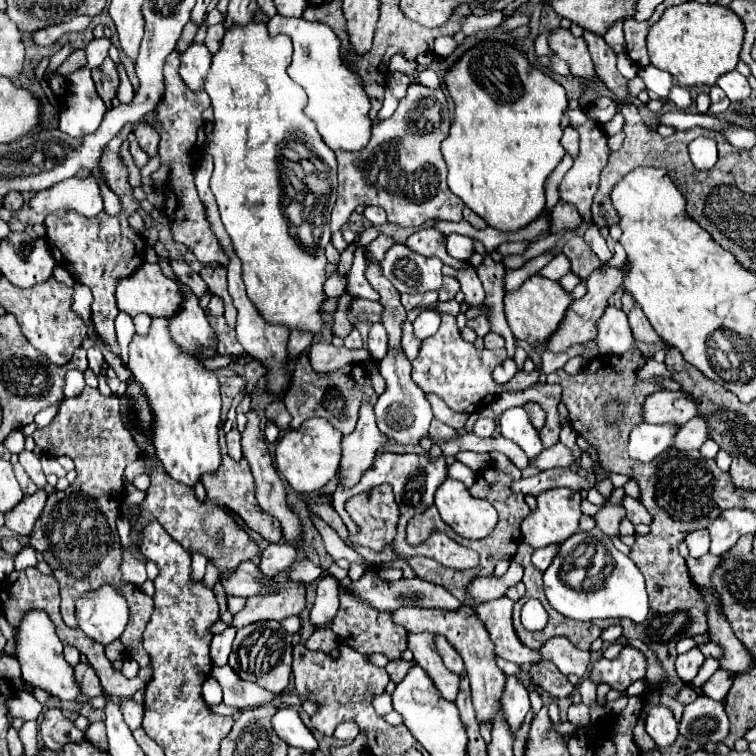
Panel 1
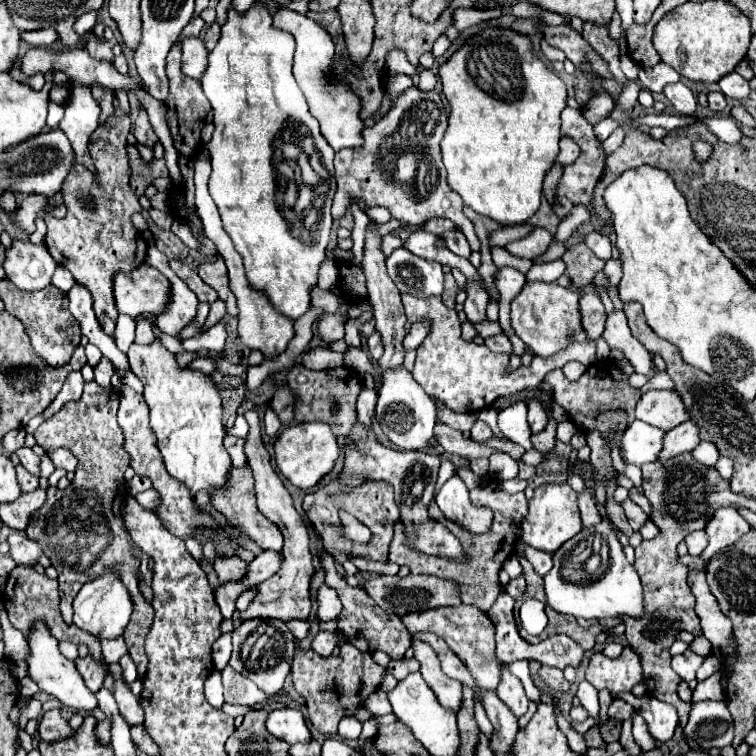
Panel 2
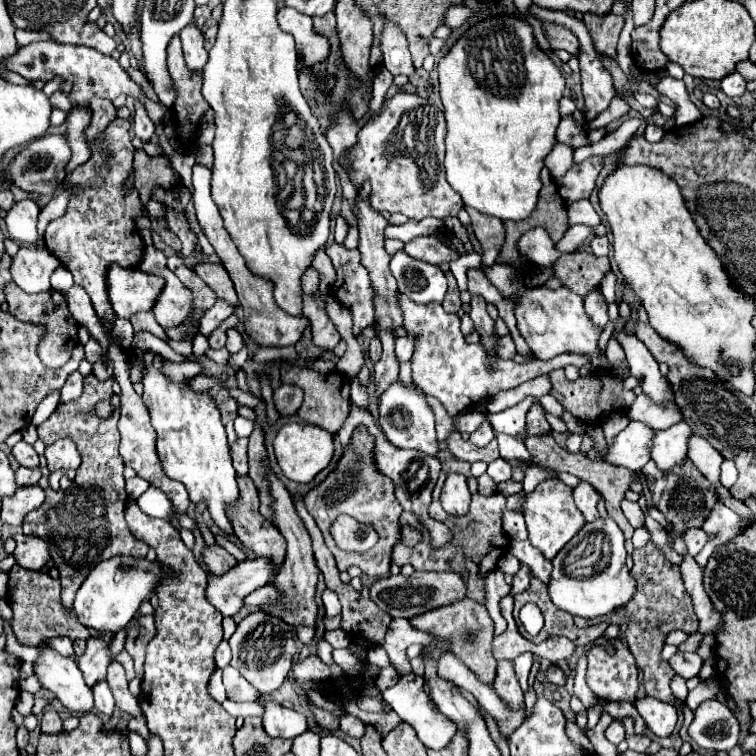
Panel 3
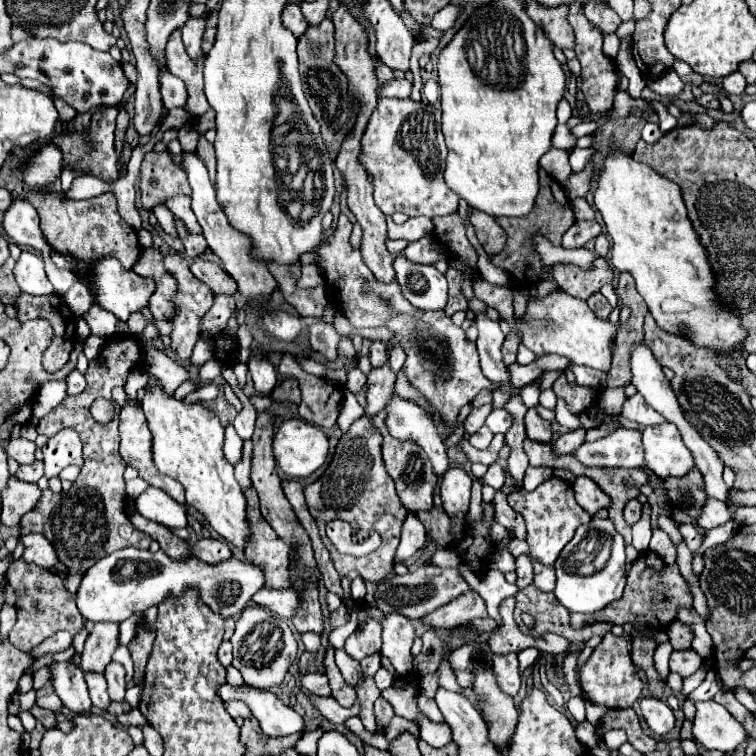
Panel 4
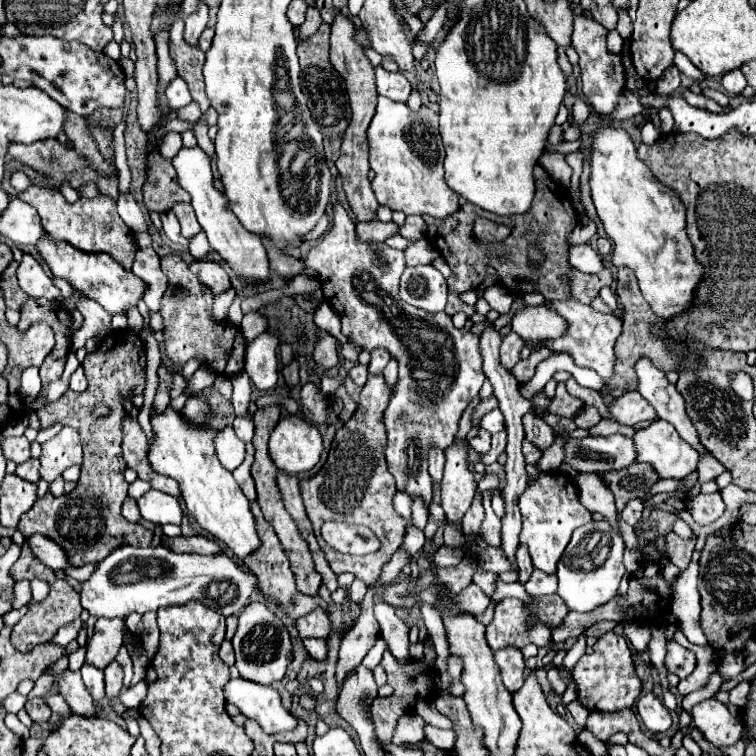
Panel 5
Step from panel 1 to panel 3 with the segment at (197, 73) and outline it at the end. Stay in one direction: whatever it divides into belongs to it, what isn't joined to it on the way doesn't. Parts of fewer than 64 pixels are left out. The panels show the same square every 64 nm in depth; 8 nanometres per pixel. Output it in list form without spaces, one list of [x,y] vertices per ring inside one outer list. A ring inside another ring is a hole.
[[[188,26],[184,28],[184,32],[180,32],[182,38],[182,48],[184,48],[184,60],[188,70],[192,72],[202,72],[202,68],[208,62],[208,52],[204,50],[204,38],[202,32],[196,26]]]

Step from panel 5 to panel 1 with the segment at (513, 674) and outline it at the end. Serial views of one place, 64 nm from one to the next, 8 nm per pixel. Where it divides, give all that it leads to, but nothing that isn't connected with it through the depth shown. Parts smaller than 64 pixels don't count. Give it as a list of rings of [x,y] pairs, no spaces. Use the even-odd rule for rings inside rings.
[[[508,676],[508,684],[506,684],[506,690],[504,690],[504,696],[500,702],[502,702],[502,710],[504,710],[504,720],[510,726],[510,732],[514,736],[530,710],[528,692],[522,686],[522,682],[518,682],[514,676]]]

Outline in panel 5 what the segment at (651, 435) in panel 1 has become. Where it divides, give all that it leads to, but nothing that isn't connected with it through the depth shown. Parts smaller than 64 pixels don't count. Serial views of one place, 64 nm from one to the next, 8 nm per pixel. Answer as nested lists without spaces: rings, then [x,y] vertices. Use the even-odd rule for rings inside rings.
[[[612,434],[606,438],[582,438],[566,442],[564,462],[576,472],[610,472],[620,470],[636,462],[634,440],[624,434]]]

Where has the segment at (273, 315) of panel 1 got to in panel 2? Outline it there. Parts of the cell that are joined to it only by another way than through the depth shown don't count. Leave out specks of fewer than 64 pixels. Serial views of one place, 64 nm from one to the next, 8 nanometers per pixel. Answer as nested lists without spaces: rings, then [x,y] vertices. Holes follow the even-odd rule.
[[[256,2],[246,14],[230,10],[228,22],[222,26],[222,38],[210,52],[210,64],[202,76],[202,88],[212,104],[216,126],[212,140],[206,144],[206,150],[212,158],[210,196],[220,210],[224,230],[244,260],[250,288],[262,292],[282,316],[298,320],[308,312],[312,302],[310,292],[314,286],[318,286],[318,268],[330,241],[333,223],[331,208],[337,183],[335,151],[322,136],[319,122],[308,112],[306,98],[292,76],[292,56],[292,34],[272,28],[272,14],[262,2]],[[290,122],[308,128],[312,147],[305,147],[309,140],[301,139],[303,151],[323,183],[328,183],[318,222],[318,242],[312,244],[304,244],[290,234],[288,222],[276,206],[272,144]],[[328,166],[334,168],[334,178],[330,178]]]

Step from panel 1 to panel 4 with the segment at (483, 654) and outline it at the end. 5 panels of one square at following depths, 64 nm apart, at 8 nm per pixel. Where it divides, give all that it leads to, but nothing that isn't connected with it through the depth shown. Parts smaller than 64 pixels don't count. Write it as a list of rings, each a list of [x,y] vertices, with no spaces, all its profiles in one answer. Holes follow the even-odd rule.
[[[468,590],[464,596],[458,596],[448,606],[442,606],[422,618],[426,626],[442,628],[442,630],[456,630],[464,624],[470,624],[474,618],[486,618],[486,604],[478,592]]]

